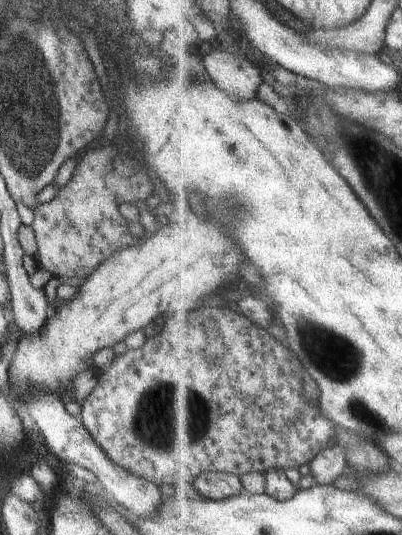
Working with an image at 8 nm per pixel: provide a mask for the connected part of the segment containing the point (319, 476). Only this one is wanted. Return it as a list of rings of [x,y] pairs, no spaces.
[[[336,445],[328,450],[324,450],[314,460],[311,464],[311,475],[322,486],[331,486],[336,480],[340,480],[341,475],[347,473],[349,467],[350,462],[348,462],[346,448]]]

